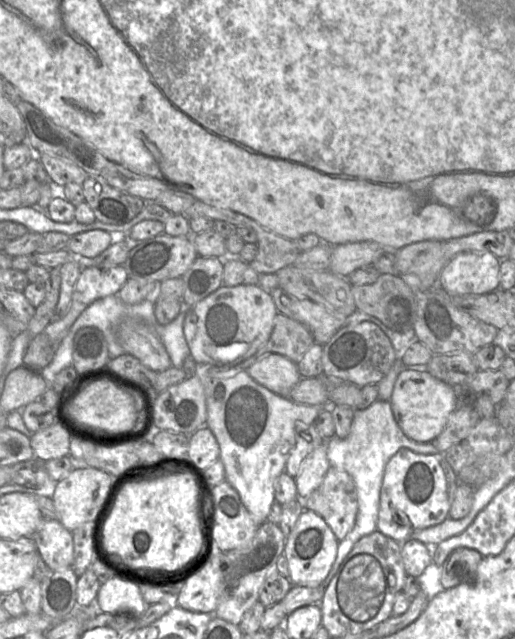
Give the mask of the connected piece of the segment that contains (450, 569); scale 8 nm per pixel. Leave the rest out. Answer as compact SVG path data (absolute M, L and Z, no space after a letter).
M470 548L453 551L441 570L441 584L444 589L451 589L462 583L472 583L483 556Z

